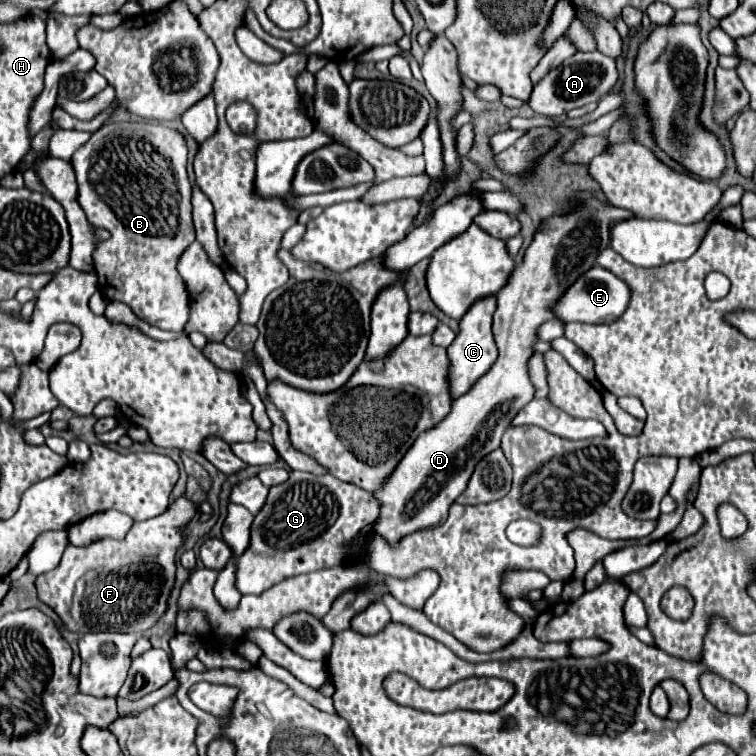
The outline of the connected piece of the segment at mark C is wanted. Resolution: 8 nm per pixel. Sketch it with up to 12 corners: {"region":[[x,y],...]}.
{"region":[[496,299],[476,301],[448,347],[458,399],[494,365]]}

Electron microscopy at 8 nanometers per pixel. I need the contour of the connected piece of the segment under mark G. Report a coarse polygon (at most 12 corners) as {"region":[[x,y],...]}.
{"region":[[292,471],[254,517],[236,589],[346,563],[370,491]]}

